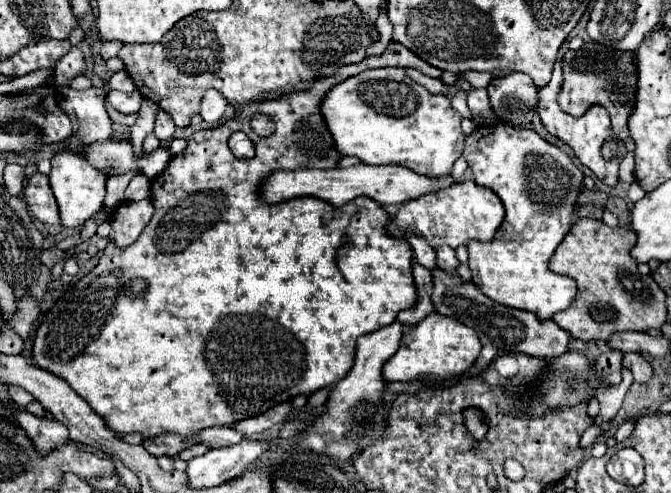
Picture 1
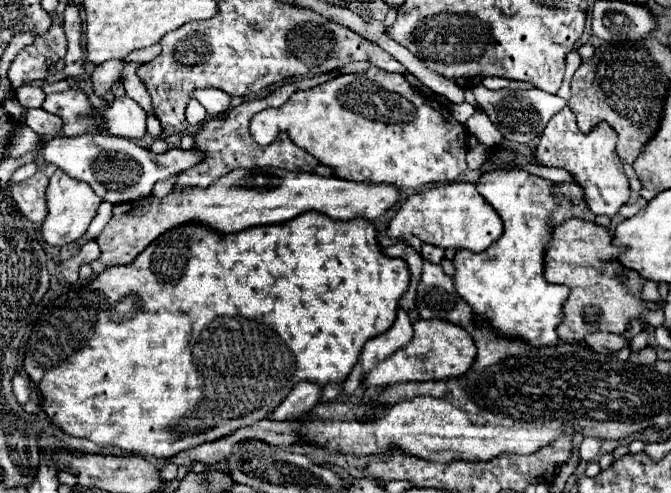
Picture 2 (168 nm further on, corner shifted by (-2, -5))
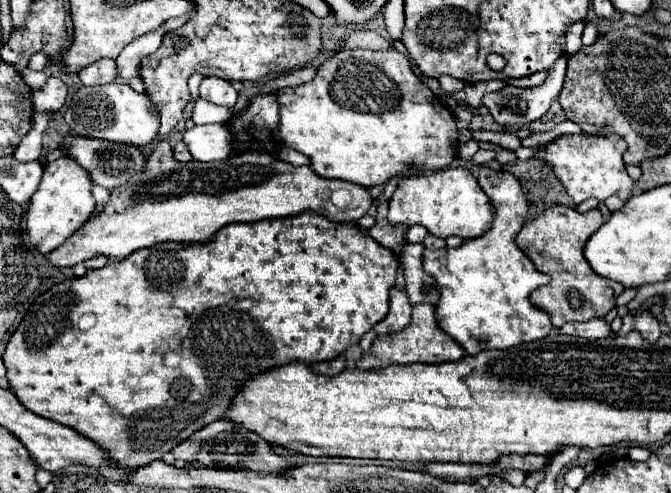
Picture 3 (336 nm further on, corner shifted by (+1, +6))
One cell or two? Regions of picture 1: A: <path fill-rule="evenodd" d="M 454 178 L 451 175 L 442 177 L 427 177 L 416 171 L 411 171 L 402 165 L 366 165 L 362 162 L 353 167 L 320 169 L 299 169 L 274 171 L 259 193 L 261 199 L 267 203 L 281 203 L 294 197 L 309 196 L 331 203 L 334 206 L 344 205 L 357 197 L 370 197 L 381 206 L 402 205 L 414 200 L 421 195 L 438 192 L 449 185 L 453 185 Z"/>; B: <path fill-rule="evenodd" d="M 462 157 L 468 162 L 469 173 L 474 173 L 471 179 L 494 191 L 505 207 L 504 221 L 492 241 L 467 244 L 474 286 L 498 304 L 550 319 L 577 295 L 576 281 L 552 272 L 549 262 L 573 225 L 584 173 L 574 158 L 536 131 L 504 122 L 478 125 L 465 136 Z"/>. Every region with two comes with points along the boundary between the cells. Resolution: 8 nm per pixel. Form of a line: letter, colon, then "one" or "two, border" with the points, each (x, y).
A: one
B: one

